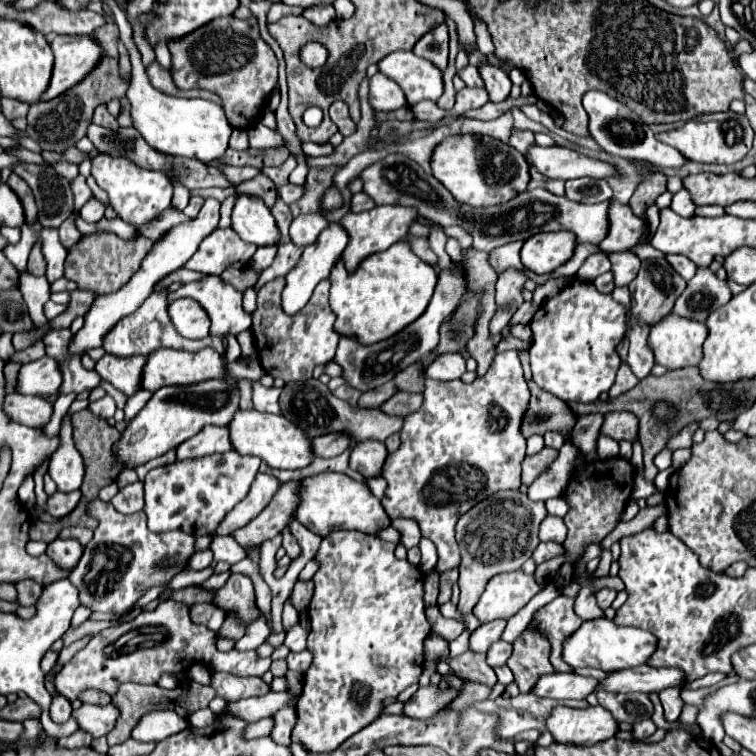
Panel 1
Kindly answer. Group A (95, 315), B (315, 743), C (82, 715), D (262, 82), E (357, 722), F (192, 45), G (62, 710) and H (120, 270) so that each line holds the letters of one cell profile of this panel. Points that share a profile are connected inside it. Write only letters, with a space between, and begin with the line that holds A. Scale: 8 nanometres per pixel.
A
B E
C
D F
G
H

